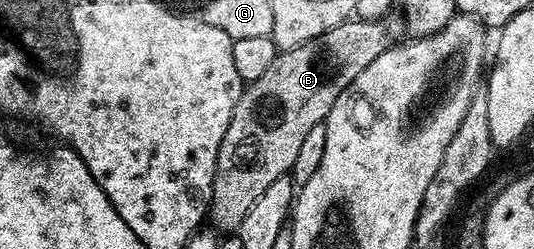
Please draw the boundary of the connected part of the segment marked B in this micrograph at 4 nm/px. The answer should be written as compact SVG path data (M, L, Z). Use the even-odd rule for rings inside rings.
M353 17L334 29L326 29L326 33L306 41L306 45L277 53L266 73L262 73L258 81L245 86L238 105L234 105L232 110L230 129L226 129L226 137L222 137L222 145L218 145L218 165L214 173L212 201L208 205L210 223L212 219L211 226L217 232L239 232L242 217L246 217L250 205L254 205L254 201L258 201L263 191L274 185L278 177L291 172L306 133L321 126L330 109L334 109L334 101L338 101L338 97L350 86L354 77L358 77L358 73L362 73L362 69L366 69L370 61L393 46L392 31L386 23L383 18L366 20Z

